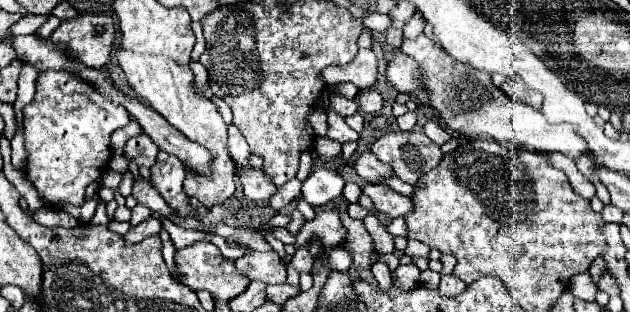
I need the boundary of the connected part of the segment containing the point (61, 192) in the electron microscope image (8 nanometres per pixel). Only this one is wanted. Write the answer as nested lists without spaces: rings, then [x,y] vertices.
[[[39,72],[35,98],[23,108],[23,114],[25,148],[29,152],[27,178],[47,204],[69,202],[81,206],[87,186],[101,178],[103,166],[111,160],[109,140],[113,130],[123,128],[131,120],[127,110],[115,106],[69,72]]]

